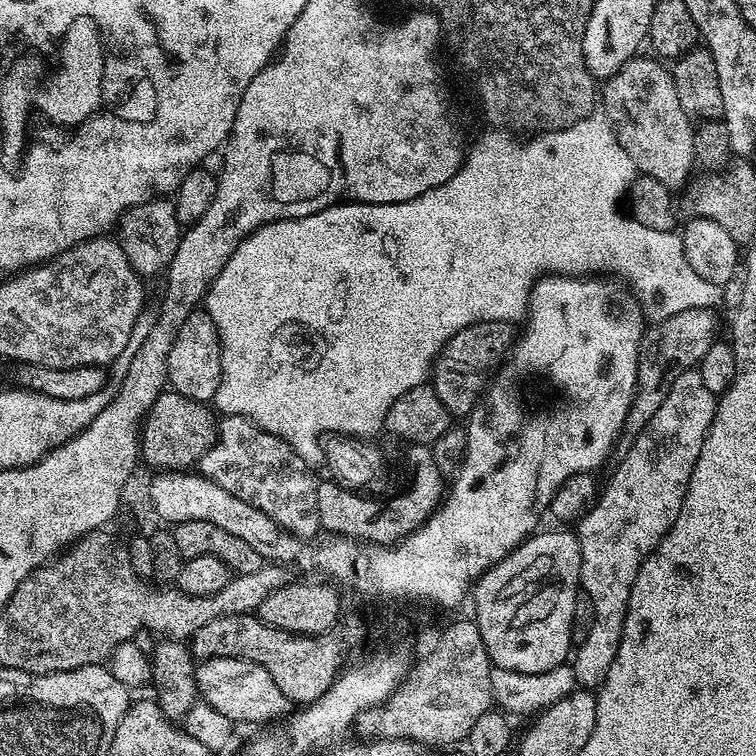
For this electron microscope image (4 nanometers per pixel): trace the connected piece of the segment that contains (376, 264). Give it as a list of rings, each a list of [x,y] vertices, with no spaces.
[[[593,114],[554,134],[536,134],[524,139],[528,141],[515,140],[512,137],[515,135],[508,130],[488,131],[492,132],[486,133],[473,148],[471,145],[467,149],[463,166],[458,170],[458,174],[454,174],[454,178],[450,178],[450,182],[442,182],[442,186],[418,198],[397,204],[331,204],[326,210],[309,216],[263,224],[261,228],[255,228],[250,235],[244,237],[240,251],[235,252],[226,262],[222,274],[218,274],[206,297],[206,310],[220,335],[222,374],[214,404],[224,416],[245,416],[262,430],[282,438],[309,466],[316,466],[316,463],[324,460],[320,436],[347,434],[352,438],[367,438],[366,436],[374,435],[379,428],[383,429],[390,406],[394,406],[394,402],[398,402],[398,398],[402,398],[406,390],[414,390],[414,386],[425,383],[431,377],[436,357],[446,346],[446,342],[454,338],[454,334],[458,334],[458,330],[483,320],[523,321],[530,312],[532,288],[541,278],[553,274],[592,278],[598,274],[595,272],[605,272],[608,276],[628,280],[629,290],[636,295],[636,300],[640,303],[639,311],[647,319],[649,316],[649,321],[652,322],[665,320],[682,310],[716,308],[715,304],[723,298],[725,289],[694,274],[690,262],[686,262],[683,235],[675,231],[650,230],[650,226],[642,226],[642,222],[633,220],[631,215],[624,213],[623,216],[620,213],[620,199],[629,195],[632,182],[638,173],[630,154],[626,154],[626,150],[618,142],[616,131],[612,129],[612,122],[607,115]]]

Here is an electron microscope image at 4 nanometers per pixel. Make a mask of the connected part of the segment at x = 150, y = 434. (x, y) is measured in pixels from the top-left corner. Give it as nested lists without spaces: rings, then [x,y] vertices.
[[[165,390],[142,422],[138,448],[142,453],[143,463],[145,460],[150,467],[156,468],[152,470],[188,470],[191,469],[191,464],[192,467],[199,465],[202,454],[206,454],[206,450],[216,444],[218,433],[217,413],[208,407],[203,400]]]

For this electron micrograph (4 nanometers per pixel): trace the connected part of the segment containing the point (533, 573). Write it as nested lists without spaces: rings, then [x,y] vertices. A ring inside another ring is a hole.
[[[537,531],[523,544],[519,544],[514,551],[502,557],[497,564],[487,568],[474,584],[474,596],[476,592],[474,619],[488,651],[488,659],[493,665],[522,674],[542,674],[552,667],[563,665],[574,648],[572,619],[579,588],[580,541],[575,531]]]

